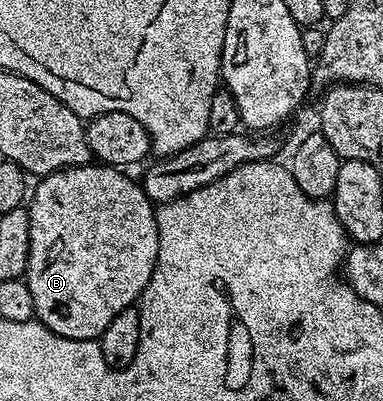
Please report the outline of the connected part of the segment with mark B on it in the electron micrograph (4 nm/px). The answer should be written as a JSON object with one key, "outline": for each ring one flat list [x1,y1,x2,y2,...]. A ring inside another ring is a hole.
{"outline":[[99,162,81,164,75,168,62,168,58,172,50,172,39,181,36,189,31,189,30,199,26,204,26,215,30,222,30,258,26,283,34,298,35,319,54,334,65,336,71,340,96,340,114,322,122,310,133,307,139,301,144,287,150,282,150,274,156,265,158,256,158,226,156,225,156,208,144,193,143,187,136,184,128,176,123,176,121,169,116,166,105,166]]}

